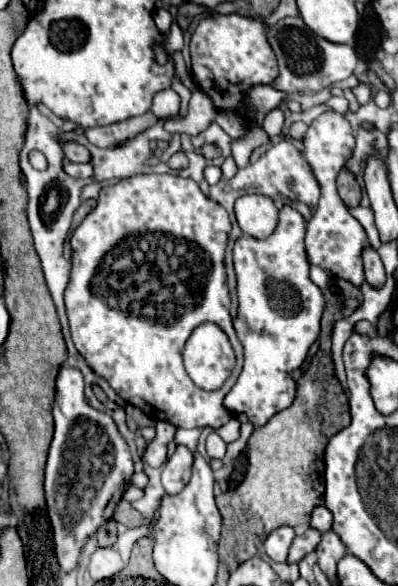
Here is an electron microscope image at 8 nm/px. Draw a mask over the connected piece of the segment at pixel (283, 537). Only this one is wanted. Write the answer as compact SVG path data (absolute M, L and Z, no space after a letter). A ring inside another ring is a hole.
M281 526L281 528L273 530L267 536L267 540L265 540L265 552L267 552L267 556L273 562L285 562L293 538L295 538L295 532L293 532L291 526Z

